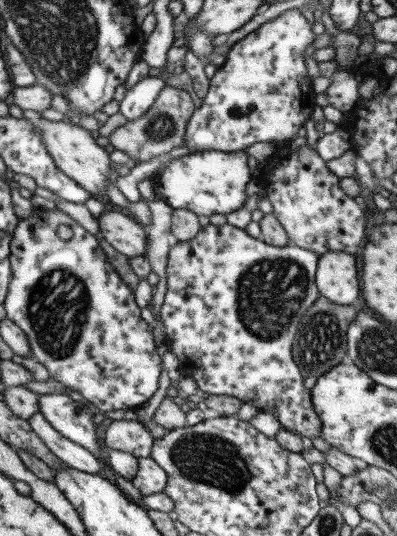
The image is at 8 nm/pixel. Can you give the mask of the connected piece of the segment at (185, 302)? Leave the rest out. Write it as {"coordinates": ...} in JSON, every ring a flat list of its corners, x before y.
{"coordinates":[[227,223,223,226,212,226,208,224,205,228,201,227,198,230,198,233,191,240,178,241,177,244,174,247,170,248,170,251,168,251,168,257,166,257,166,267,164,267,166,274,166,293,164,294,163,304,160,307,160,318,162,319,164,325,166,347,167,350,172,352,178,360,179,374,186,376,186,378,192,378,192,380,194,380,194,382,196,383,197,388,206,392,208,395,228,395,237,398,239,401,242,401,246,404,251,404,252,406,254,406,254,408,256,408,258,413,272,413,274,414,274,416,276,416,278,422,283,426,283,429,285,431,294,433,295,435,302,434,302,436,305,436,309,439,313,436,319,437,321,422,318,418,318,415,312,408,309,390,306,389,304,385,302,385,304,377,301,375,301,372,298,371,298,366,294,364,294,360,292,359,291,344,293,341,293,334,295,333,295,327,297,326,299,318,302,316,302,314,304,314,304,312,306,312,306,310,308,310,308,308,310,308,310,306,314,304,316,298,320,296,315,286,315,269,318,258,319,257,316,254,313,254,312,251,298,248,293,244,289,244,284,247,269,246,268,244,265,244,258,239,251,238,248,234,246,234,244,230,240,230,240,228,234,228,234,226,230,226]]}

